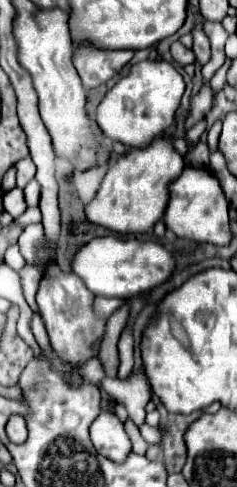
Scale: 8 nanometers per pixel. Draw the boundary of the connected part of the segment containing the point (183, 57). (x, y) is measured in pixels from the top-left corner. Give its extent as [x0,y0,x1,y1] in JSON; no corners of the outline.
[170,41,196,67]

